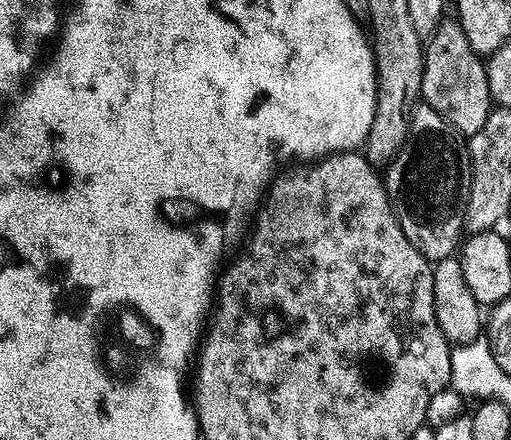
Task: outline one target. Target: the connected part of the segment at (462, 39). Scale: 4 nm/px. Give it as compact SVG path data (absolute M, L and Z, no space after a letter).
M441 20L436 32L431 34L424 51L424 70L418 93L423 104L429 105L453 125L457 133L471 135L484 126L494 102L488 86L488 70L481 54L474 51L472 38L464 32L459 20Z

